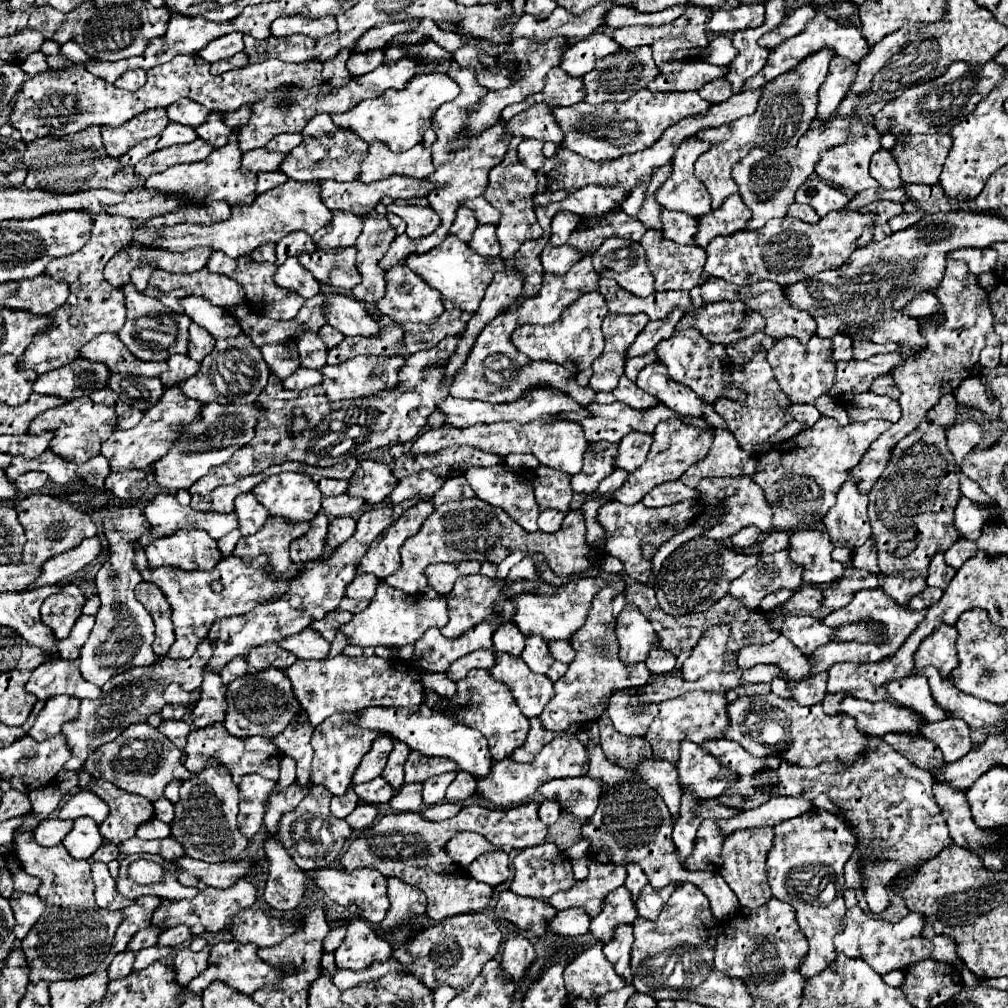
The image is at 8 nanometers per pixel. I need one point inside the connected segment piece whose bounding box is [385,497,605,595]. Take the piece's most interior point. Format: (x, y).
(470, 530)

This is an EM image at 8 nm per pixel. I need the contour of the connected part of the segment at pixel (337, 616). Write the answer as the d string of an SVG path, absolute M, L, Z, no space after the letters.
M329 611L323 619L313 621L309 627L315 629L315 631L319 631L323 639L333 641L333 637L335 637L335 633L337 633L337 627L339 627L341 623L349 623L351 617L353 617L353 615L351 615L349 611Z

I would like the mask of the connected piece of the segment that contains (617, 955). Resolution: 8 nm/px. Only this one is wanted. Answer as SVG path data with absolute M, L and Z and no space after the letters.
M623 923L615 929L613 939L603 947L605 949L605 957L613 963L615 971L627 979L627 983L631 983L631 963L629 963L629 953L631 953L631 945L633 945L633 925Z

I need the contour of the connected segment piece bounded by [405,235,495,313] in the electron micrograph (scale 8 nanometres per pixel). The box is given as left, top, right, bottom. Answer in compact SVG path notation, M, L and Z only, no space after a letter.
M447 235L441 245L433 247L427 253L409 255L405 265L411 267L417 275L421 275L429 283L429 287L441 291L445 309L459 307L459 309L471 311L471 313L477 311L477 307L485 295L485 289L493 281L493 273L495 273L495 259L481 257L467 243L461 243L461 239L457 239L457 235Z

